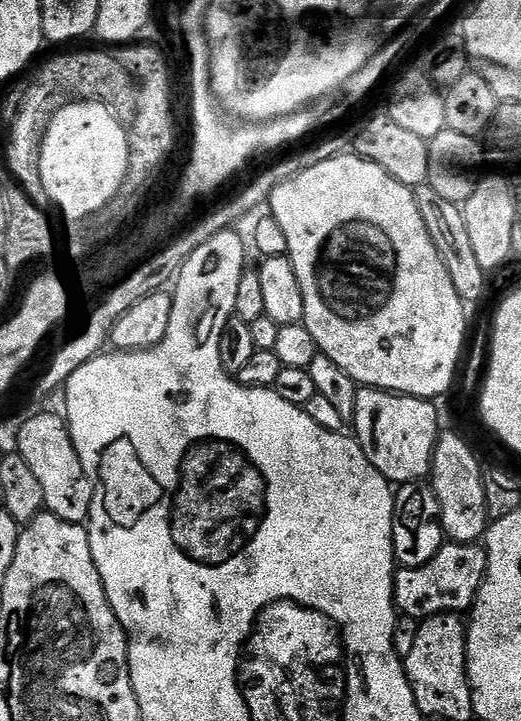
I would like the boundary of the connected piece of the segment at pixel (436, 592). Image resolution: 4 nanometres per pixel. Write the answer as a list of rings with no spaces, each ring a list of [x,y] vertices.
[[[446,542],[426,562],[417,568],[397,567],[394,578],[396,607],[403,615],[418,621],[429,620],[443,612],[464,614],[476,602],[476,595],[488,569],[488,549],[483,543],[454,544]]]

